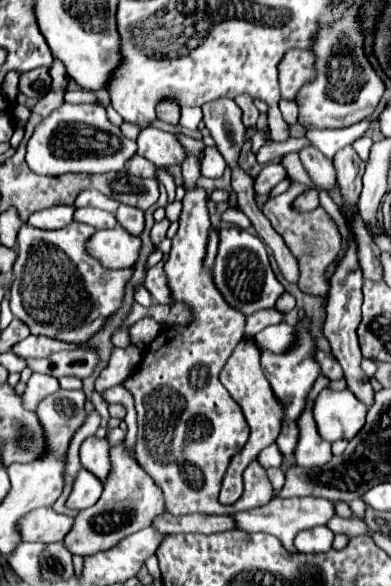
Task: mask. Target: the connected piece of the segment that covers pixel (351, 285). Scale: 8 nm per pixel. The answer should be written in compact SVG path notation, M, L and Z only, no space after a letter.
M355 242L351 244L349 252L345 254L345 258L341 260L337 272L331 278L331 290L329 290L329 304L327 304L327 320L323 326L323 334L331 344L331 350L335 354L335 358L339 360L343 372L345 372L345 380L347 380L347 388L367 406L373 406L373 388L369 384L369 378L363 374L361 370L361 348L359 348L359 340L357 340L357 328L361 324L361 304L363 304L363 294L361 294L361 286L363 286L363 274L357 262L357 248Z

